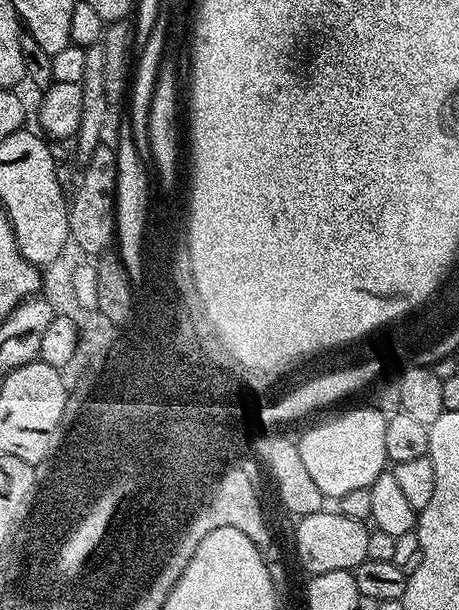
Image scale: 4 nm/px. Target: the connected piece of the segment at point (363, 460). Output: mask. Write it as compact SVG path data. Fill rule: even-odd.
M375 406L352 408L349 412L344 412L341 416L326 421L325 424L316 424L313 428L306 429L301 436L298 436L302 463L305 464L310 479L318 485L318 490L322 490L325 498L332 498L332 496L339 498L350 494L350 490L369 488L385 472L386 465L389 463L386 454L387 421L388 417L382 415Z

